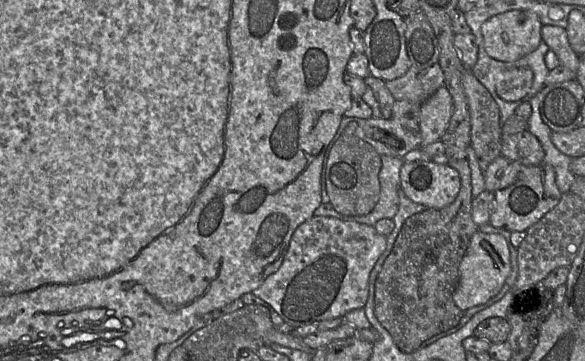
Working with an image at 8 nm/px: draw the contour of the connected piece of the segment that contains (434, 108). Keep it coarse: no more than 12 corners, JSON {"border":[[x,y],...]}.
{"border":[[439,87],[420,106],[422,146],[441,139],[452,97]]}

